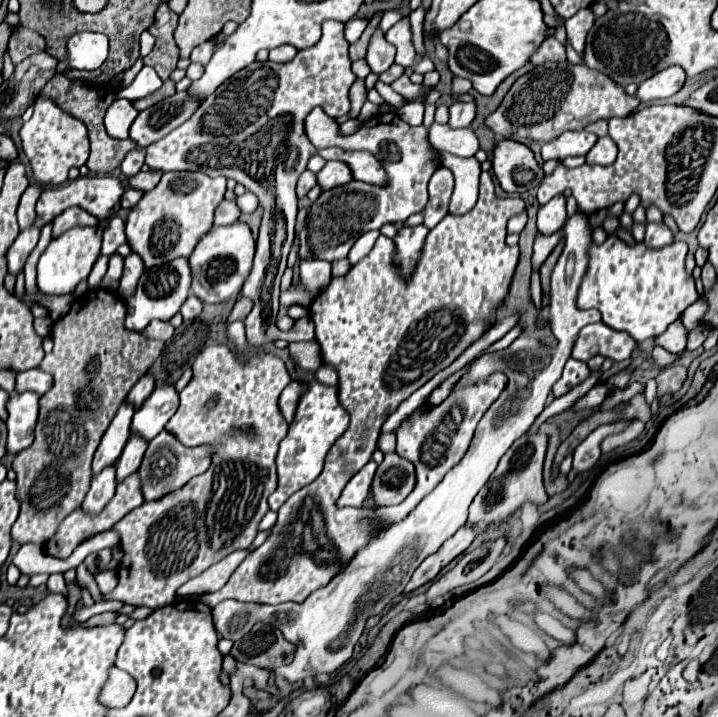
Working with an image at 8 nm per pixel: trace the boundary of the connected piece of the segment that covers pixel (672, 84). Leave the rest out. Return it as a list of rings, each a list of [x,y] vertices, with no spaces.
[[[670,66],[658,74],[654,74],[652,78],[644,80],[636,92],[636,96],[642,102],[648,100],[656,100],[656,98],[670,98],[672,94],[676,94],[682,86],[684,86],[686,74],[680,66]]]

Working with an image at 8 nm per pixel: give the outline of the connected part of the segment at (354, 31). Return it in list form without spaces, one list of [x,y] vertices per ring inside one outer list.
[[[356,18],[356,20],[346,22],[346,26],[344,26],[344,38],[346,38],[346,42],[348,44],[354,44],[362,36],[364,30],[366,30],[366,20]]]

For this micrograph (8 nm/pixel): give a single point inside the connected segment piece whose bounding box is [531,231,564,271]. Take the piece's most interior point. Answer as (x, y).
(543, 245)

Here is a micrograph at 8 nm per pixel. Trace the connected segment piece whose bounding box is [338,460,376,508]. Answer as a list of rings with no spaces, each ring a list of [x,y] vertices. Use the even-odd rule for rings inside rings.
[[[370,460],[360,472],[356,472],[350,482],[346,484],[340,500],[338,500],[338,506],[356,506],[360,508],[370,492],[370,484],[372,484],[372,478],[374,478],[374,472],[376,472],[376,462]]]

